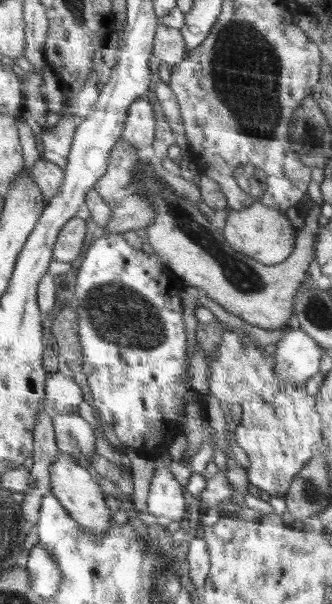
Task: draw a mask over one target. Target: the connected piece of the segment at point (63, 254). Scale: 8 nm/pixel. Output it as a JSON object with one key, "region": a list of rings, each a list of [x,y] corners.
{"region":[[[82,214],[65,226],[56,244],[55,260],[74,264],[76,258],[81,256],[85,242],[87,242],[87,222],[85,215]]]}

